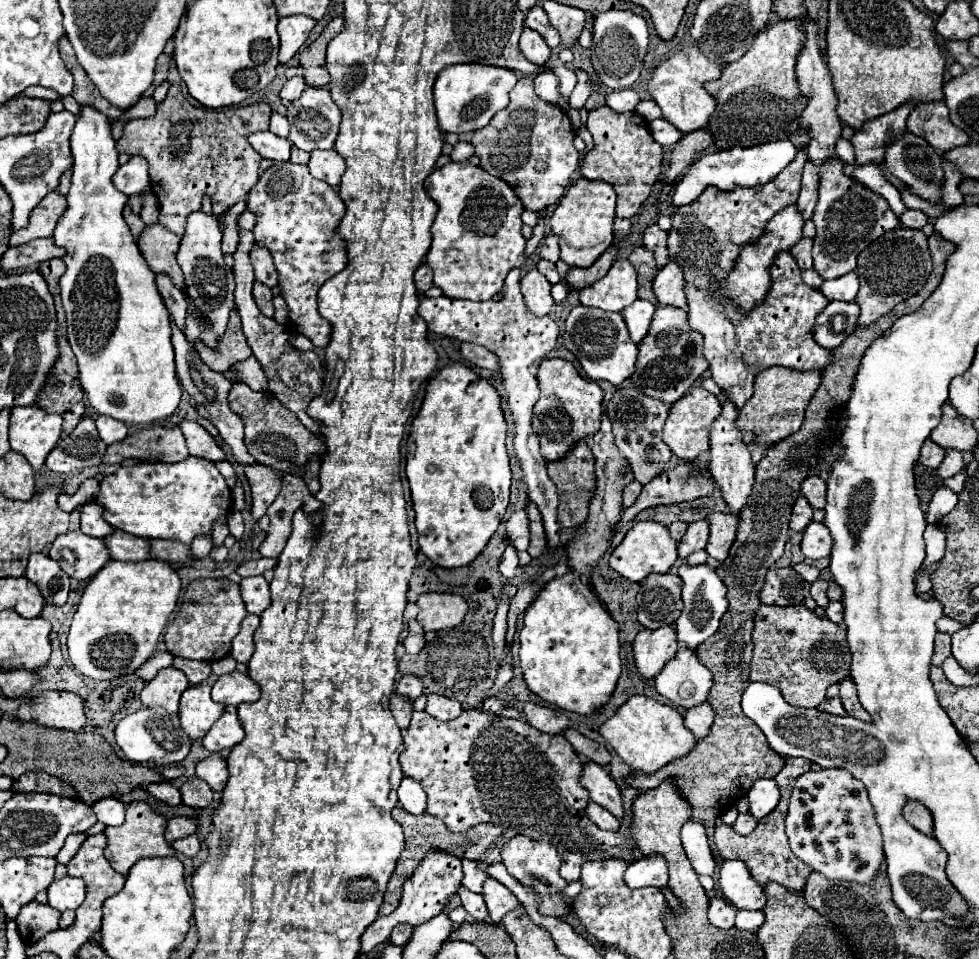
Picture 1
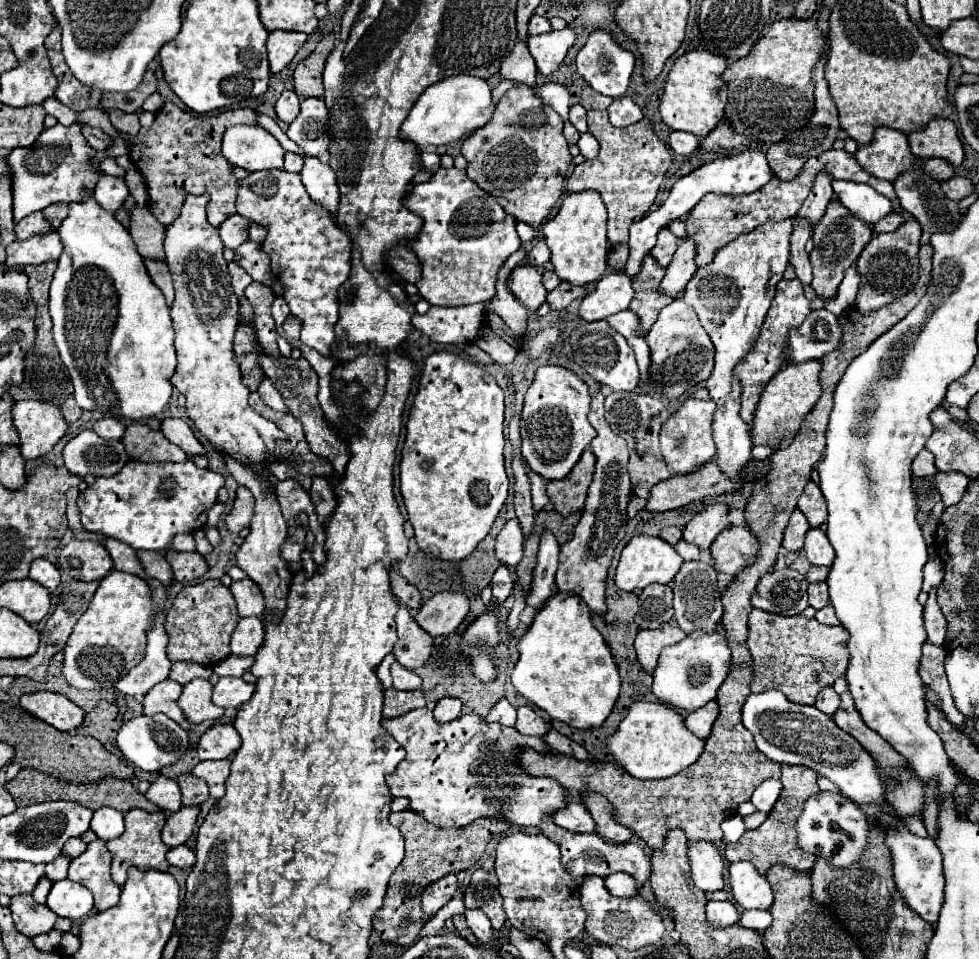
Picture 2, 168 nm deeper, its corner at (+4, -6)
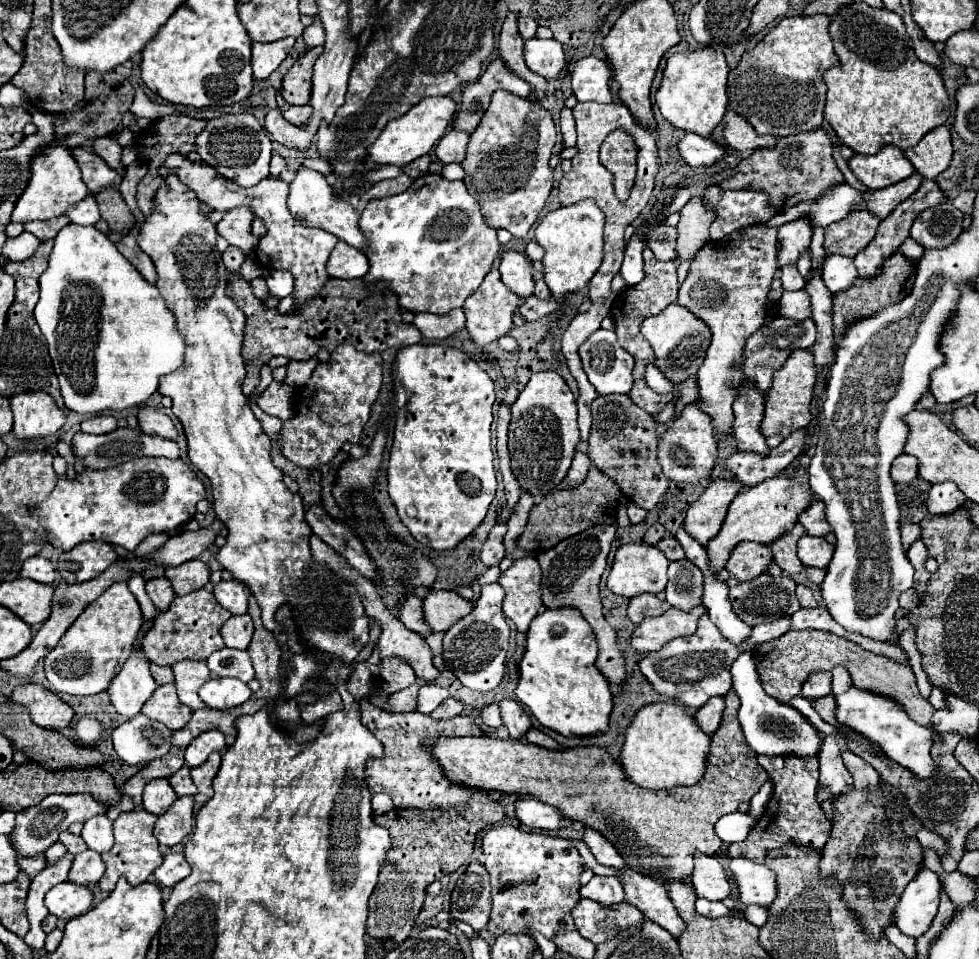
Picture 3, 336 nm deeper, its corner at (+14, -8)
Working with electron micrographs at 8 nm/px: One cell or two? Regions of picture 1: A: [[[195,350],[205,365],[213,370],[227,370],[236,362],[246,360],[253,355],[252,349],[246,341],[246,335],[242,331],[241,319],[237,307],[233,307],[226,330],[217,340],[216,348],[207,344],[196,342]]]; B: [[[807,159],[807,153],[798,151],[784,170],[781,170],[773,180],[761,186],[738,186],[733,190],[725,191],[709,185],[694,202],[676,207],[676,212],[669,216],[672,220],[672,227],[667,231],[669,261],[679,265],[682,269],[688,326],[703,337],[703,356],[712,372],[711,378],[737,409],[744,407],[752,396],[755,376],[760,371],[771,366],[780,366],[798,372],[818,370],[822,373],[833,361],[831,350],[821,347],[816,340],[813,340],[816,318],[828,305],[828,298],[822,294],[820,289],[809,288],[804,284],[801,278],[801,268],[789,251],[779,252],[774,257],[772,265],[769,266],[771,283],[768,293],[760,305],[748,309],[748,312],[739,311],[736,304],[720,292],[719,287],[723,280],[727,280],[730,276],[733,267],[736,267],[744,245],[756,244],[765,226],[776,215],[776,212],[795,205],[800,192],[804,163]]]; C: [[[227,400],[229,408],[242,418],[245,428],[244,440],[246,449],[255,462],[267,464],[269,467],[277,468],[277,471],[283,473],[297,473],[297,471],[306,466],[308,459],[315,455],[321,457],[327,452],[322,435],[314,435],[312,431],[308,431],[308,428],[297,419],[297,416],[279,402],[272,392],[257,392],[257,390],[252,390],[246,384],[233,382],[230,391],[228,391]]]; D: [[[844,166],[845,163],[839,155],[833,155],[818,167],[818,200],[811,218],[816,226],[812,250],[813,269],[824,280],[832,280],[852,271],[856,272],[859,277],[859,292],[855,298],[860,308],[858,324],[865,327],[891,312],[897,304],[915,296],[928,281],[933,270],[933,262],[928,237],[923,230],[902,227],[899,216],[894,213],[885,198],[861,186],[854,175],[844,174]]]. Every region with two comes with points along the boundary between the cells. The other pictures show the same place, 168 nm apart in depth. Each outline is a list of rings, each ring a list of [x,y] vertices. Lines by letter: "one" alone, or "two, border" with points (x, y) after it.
A: one
B: one
C: one
D: two, border (900, 224), (895, 229), (886, 231), (874, 239), (857, 256), (855, 270)

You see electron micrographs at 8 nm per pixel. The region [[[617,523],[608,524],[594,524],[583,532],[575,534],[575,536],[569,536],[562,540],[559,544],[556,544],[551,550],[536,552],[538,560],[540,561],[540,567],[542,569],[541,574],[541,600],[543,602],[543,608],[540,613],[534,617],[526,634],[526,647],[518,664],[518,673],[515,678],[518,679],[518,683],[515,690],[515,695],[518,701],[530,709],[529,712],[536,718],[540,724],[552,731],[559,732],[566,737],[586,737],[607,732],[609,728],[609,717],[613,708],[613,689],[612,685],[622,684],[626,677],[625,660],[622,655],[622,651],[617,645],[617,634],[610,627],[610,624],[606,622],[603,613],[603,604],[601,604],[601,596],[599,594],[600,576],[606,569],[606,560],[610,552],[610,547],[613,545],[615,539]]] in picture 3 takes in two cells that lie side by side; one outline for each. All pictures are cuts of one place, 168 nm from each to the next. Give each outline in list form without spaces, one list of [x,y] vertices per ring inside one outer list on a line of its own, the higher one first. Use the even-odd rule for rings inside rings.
[[[617,523],[594,524],[583,532],[569,536],[551,550],[536,552],[541,574],[543,608],[574,607],[584,615],[595,634],[598,647],[596,666],[612,685],[622,684],[626,677],[625,660],[617,645],[617,634],[606,622],[599,594],[600,576],[615,539]]]
[[[542,608],[534,617],[526,634],[526,647],[518,664],[515,678],[518,683],[515,695],[518,701],[530,709],[529,712],[540,724],[566,737],[586,737],[607,732],[613,708],[613,689],[606,677],[598,670],[596,660],[598,647],[594,631],[578,609]]]

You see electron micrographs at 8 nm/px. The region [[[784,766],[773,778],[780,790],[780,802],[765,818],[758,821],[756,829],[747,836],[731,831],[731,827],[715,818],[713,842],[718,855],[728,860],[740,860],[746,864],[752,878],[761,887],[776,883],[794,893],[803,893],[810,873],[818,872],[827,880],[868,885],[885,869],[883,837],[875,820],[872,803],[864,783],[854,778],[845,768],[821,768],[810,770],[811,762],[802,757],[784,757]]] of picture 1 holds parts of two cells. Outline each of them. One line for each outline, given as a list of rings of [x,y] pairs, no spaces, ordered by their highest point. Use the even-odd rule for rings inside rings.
[[[784,757],[784,766],[778,775],[773,778],[780,790],[780,802],[776,808],[765,818],[758,821],[756,829],[747,836],[741,836],[737,832],[731,831],[731,827],[721,820],[721,816],[715,818],[715,831],[713,842],[718,850],[718,855],[728,860],[740,860],[746,864],[752,878],[761,887],[767,884],[776,883],[794,893],[803,893],[806,881],[810,877],[812,870],[807,864],[794,856],[790,848],[788,837],[785,832],[785,818],[788,812],[789,799],[795,785],[795,778],[810,770],[811,762],[802,757]]]
[[[821,768],[795,778],[785,832],[796,858],[827,880],[868,885],[885,869],[883,837],[864,783],[845,768]]]

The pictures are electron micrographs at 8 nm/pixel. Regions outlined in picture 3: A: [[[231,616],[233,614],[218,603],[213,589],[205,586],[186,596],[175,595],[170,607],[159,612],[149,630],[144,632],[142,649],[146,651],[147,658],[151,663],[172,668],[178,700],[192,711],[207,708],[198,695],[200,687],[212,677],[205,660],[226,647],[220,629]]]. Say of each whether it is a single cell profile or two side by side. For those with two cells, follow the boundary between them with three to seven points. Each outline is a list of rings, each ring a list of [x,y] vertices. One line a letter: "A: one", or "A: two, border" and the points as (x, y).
A: two, border (204, 661), (182, 659), (171, 667)

